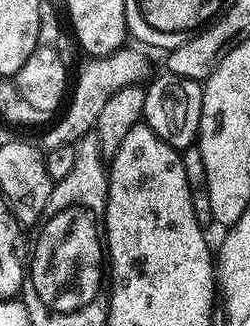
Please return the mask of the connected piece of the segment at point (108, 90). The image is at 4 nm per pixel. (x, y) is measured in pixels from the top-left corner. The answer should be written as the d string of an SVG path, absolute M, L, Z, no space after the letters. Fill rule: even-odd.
M121 48L114 51L113 54L107 54L101 58L89 57L87 59L88 63L81 68L80 75L77 78L75 75L74 89L71 91L70 101L67 103L66 109L59 115L60 122L54 123L44 138L43 145L45 147L75 144L85 134L93 133L98 120L98 112L102 112L106 100L110 100L110 96L114 96L114 92L118 92L118 88L143 83L149 77L148 58L143 54L145 51L143 49L140 49L141 51L128 49Z

